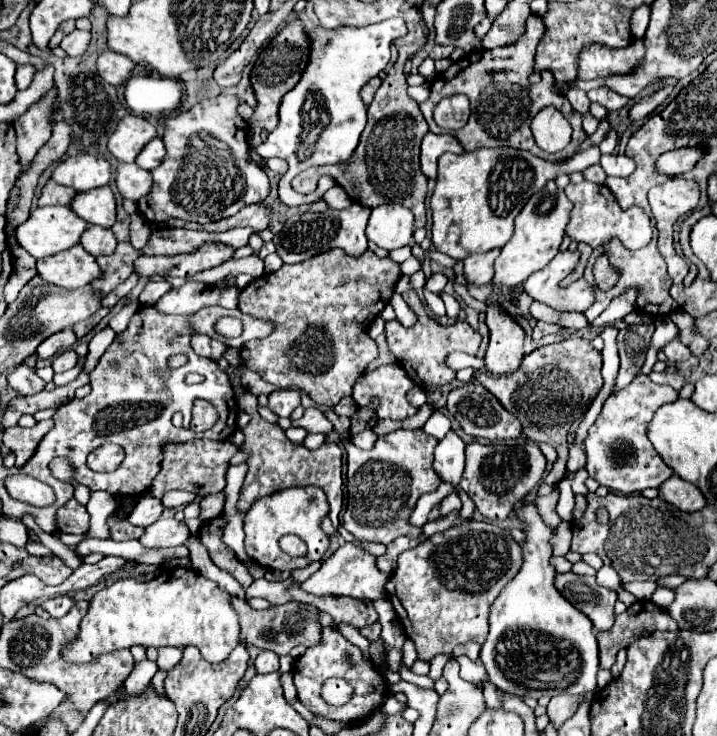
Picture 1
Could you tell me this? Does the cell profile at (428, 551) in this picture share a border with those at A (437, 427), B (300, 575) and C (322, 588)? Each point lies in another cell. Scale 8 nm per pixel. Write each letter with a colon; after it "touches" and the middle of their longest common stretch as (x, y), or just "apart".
A: apart
B: apart
C: touches (386, 584)

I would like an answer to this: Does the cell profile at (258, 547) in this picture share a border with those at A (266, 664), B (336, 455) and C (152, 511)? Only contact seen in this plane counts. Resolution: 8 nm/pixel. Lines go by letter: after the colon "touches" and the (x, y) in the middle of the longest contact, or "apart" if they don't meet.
A: apart
B: touches (292, 487)
C: apart

